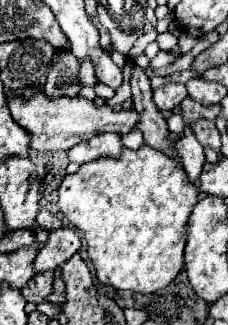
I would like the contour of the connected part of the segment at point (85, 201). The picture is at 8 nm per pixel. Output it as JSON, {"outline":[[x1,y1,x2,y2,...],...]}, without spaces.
{"outline":[[141,145,137,151,123,149,119,159,101,157,83,163,77,173,65,175,59,185,59,209,69,223,83,235,87,243,87,255,95,267,97,281,113,285,117,289,129,289,137,293,153,293,169,285,183,267,185,247,185,223,189,211,199,201,195,185,187,179,185,171,175,165,173,159]]}

